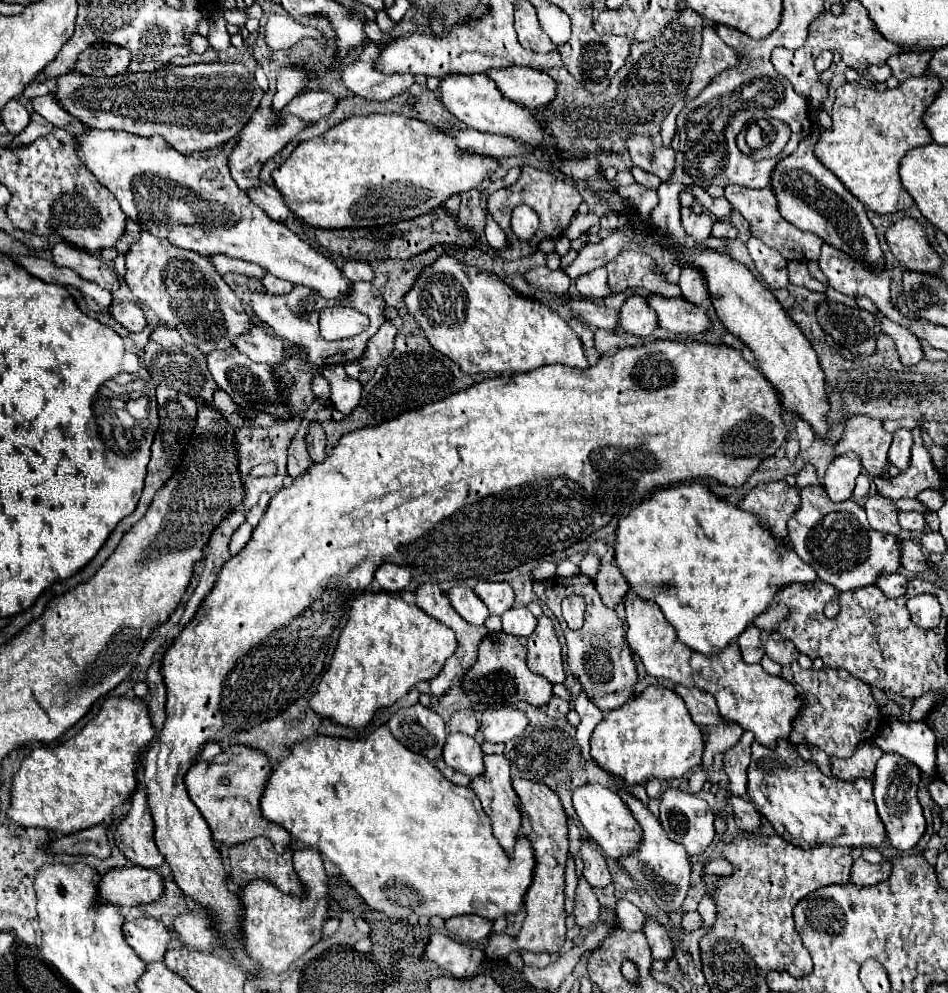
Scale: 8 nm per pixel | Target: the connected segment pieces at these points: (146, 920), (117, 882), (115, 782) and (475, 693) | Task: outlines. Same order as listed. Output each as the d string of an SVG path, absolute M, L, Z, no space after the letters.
M139 917L137 921L125 923L123 933L127 943L145 963L163 961L163 955L173 941L171 931L153 917Z
M129 865L111 869L101 877L99 899L101 903L113 903L117 907L133 907L157 901L163 895L163 889L159 871Z
M111 697L105 699L101 711L89 721L81 733L63 745L39 747L29 753L21 769L13 775L9 819L21 827L43 827L53 833L75 833L89 829L109 819L115 807L125 803L137 789L137 767L147 743L155 737L153 723L149 719L147 703L139 697Z
M503 631L489 633L481 645L479 645L479 659L477 663L465 673L461 679L461 689L467 693L471 703L479 703L485 707L505 707L515 701L527 701L535 707L543 707L553 697L551 683L547 679L531 673L525 665L527 647L513 635L507 635Z

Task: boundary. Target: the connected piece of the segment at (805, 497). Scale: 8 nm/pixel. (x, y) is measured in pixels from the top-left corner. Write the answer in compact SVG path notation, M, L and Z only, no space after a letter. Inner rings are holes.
M819 483L801 489L801 509L789 521L789 539L793 551L819 573L819 579L839 591L873 585L879 575L895 573L901 565L897 537L871 529L859 503L851 499L835 503Z

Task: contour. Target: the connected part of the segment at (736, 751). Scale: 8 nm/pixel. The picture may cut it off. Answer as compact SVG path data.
M745 731L739 743L727 749L727 753L723 753L725 773L729 777L729 793L737 797L747 795L747 767L749 767L751 743L753 743L753 735Z

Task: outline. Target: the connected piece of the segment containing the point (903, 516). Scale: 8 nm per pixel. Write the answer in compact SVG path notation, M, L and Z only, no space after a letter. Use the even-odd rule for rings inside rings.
M899 511L899 525L903 529L909 529L909 531L923 531L927 525L925 525L925 517L921 513L915 513L915 511Z

